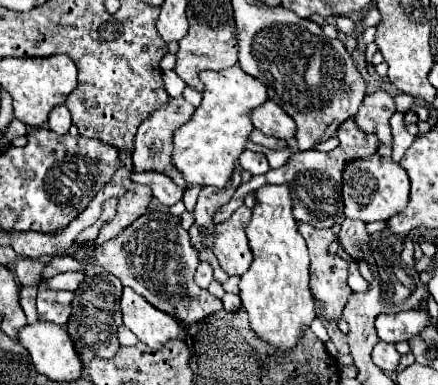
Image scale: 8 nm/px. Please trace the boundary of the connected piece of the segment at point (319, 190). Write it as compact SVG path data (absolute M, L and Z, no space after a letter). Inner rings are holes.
M350 117L348 121L344 121L340 125L338 139L340 139L340 145L336 149L332 149L330 153L320 153L314 149L296 151L296 153L292 153L290 161L286 165L282 165L280 169L270 169L266 175L258 175L258 177L252 177L248 183L242 183L236 189L234 197L218 211L218 215L214 215L214 223L226 221L242 205L242 199L250 191L256 191L264 185L280 185L280 183L288 185L292 191L292 203L294 203L292 213L294 213L296 221L306 221L318 229L328 229L334 223L340 223L344 219L344 203L342 203L342 169L344 169L344 163L350 159L372 155L378 149L378 137L374 133L370 133L370 135L362 133L356 127L354 119Z

